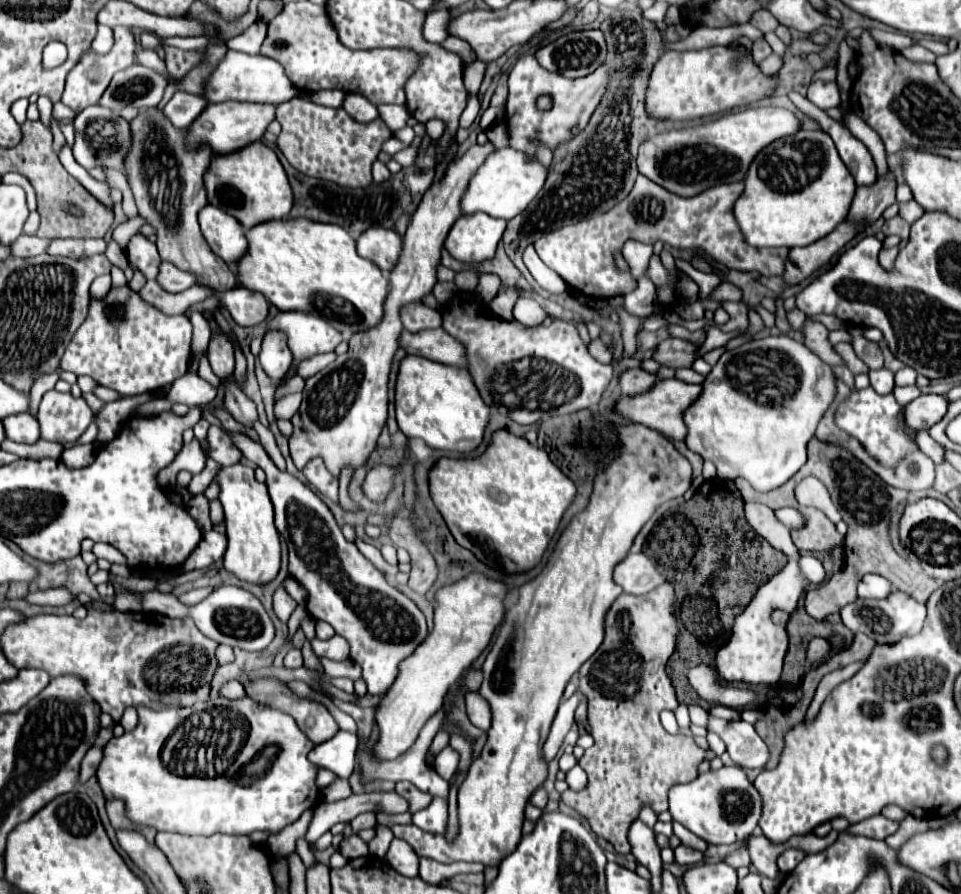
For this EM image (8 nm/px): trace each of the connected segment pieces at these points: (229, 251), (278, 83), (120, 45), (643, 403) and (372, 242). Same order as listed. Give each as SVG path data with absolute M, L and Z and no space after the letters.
M212 204L204 206L198 218L210 250L214 250L216 256L220 256L230 268L234 268L248 252L246 234L240 222Z
M228 50L224 60L218 64L216 72L208 78L206 86L206 98L208 102L258 102L258 104L282 104L292 98L296 98L300 92L298 88L288 80L284 68L266 56L250 56L244 52Z
M117 26L113 28L115 43L110 54L106 56L94 56L90 50L82 56L82 60L74 66L74 70L70 70L68 78L66 78L66 90L62 96L62 102L66 106L70 106L74 112L82 112L86 106L92 106L98 102L98 98L102 96L102 92L106 90L106 86L110 84L112 76L128 66L132 66L134 62L134 52L136 52L136 40L134 40L134 32L130 26Z
M670 378L670 380L658 380L658 386L654 386L654 390L650 390L650 394L640 394L638 398L630 398L630 396L622 398L616 404L616 408L638 424L658 430L674 440L684 440L688 434L688 426L684 422L684 412L688 410L688 406L692 406L698 400L700 394L702 394L702 386L684 384L676 378Z
M374 228L358 238L358 254L370 258L384 272L392 270L402 254L402 236L394 230Z

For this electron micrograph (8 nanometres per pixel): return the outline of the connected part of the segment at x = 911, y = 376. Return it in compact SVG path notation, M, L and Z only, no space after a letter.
M904 366L902 369L895 373L895 385L914 385L916 383L916 378L916 371L913 368L910 368L909 366Z

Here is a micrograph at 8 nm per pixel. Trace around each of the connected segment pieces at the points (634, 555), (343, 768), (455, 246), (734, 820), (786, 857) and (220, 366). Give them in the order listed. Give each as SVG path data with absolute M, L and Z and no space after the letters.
M629 552L628 556L616 566L614 582L624 588L628 594L648 594L656 586L664 584L666 578L658 572L656 562L642 552Z
M340 730L330 740L314 746L308 758L316 766L332 770L340 778L350 778L356 766L356 748L358 748L358 736Z
M482 212L462 216L454 222L444 248L456 260L482 262L494 256L504 230L506 220L498 220Z
M722 766L720 770L708 770L698 774L698 778L688 784L674 786L670 790L670 814L676 822L680 822L684 828L694 832L708 844L742 844L758 826L762 814L762 798L740 766Z
M797 848L785 850L777 859L777 865L781 872L790 873L806 854Z
M212 336L208 348L210 348L208 358L210 358L212 372L220 380L234 376L234 350L232 350L232 344L228 342L228 338L226 336Z

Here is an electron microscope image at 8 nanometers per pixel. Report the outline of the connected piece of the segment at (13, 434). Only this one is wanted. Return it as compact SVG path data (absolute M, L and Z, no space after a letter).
M16 414L14 418L4 418L2 424L6 426L8 440L34 444L40 440L40 424L32 414Z

